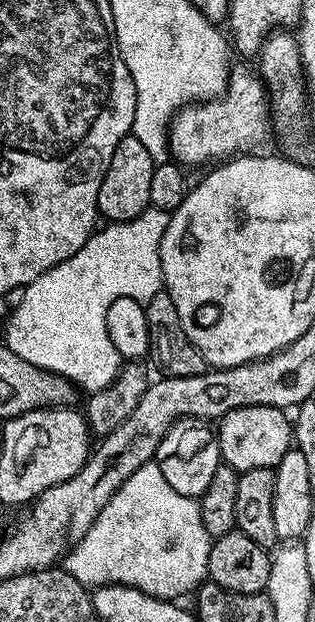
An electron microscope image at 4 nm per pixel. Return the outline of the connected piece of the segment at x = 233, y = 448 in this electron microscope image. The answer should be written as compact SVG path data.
M241 406L232 412L228 412L216 426L218 453L221 461L239 472L278 466L284 452L288 452L292 448L292 422L291 419L286 419L286 414L287 411L280 406Z

